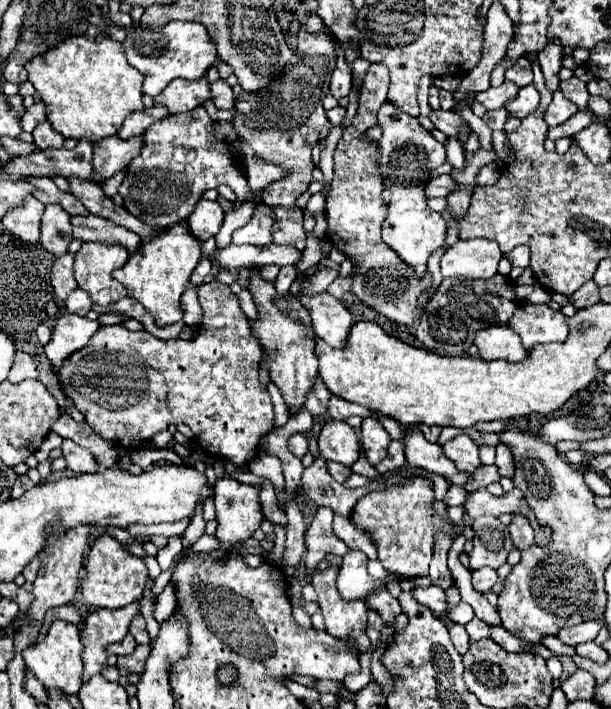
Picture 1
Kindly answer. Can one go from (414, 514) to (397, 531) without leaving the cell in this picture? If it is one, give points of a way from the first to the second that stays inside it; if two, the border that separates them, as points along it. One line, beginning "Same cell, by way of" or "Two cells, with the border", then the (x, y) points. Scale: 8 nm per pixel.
Same cell, by way of (409, 524)

